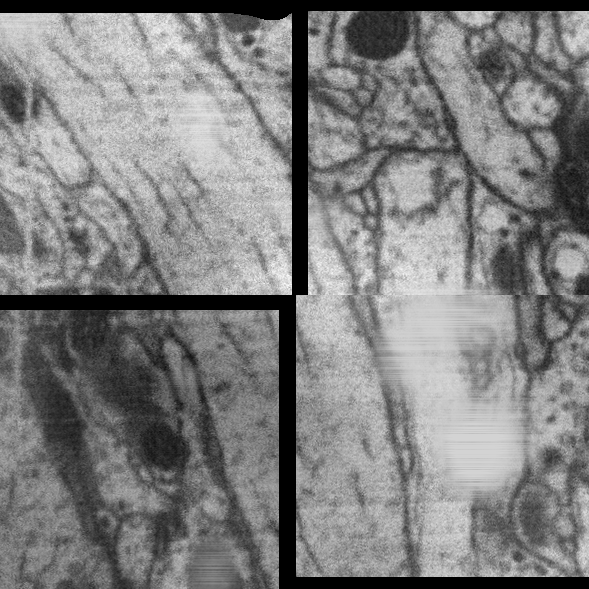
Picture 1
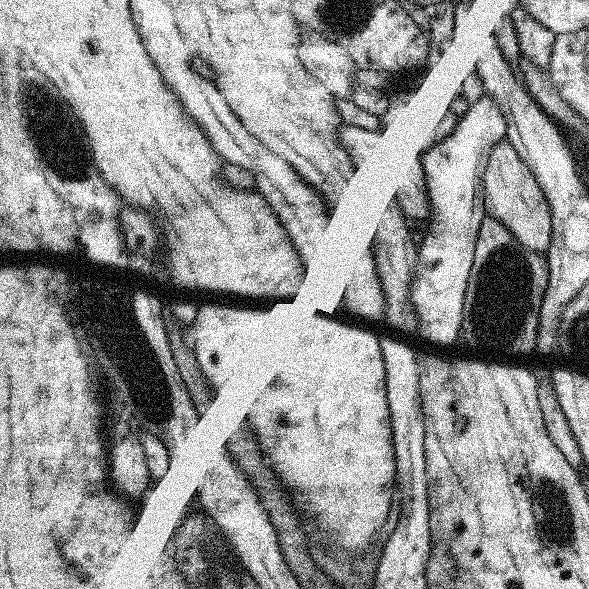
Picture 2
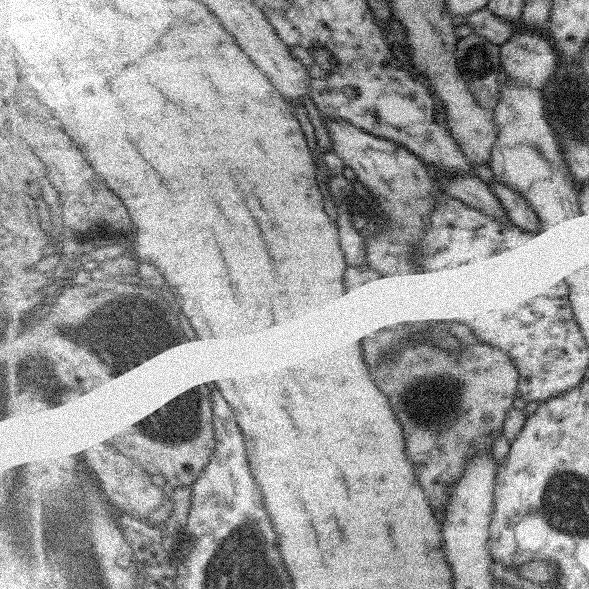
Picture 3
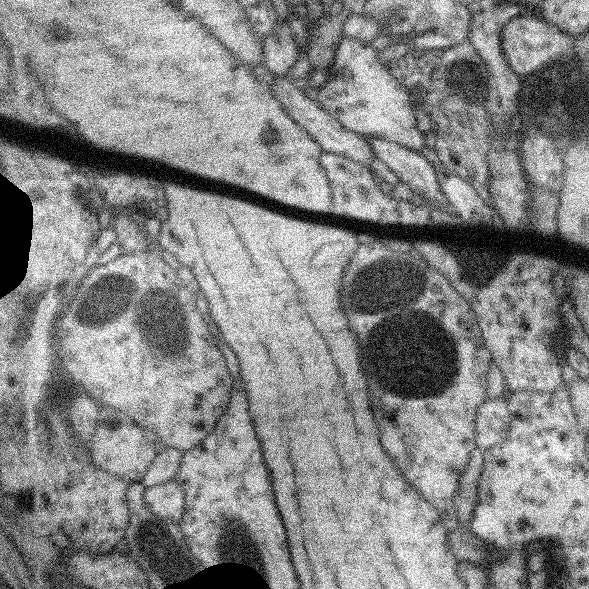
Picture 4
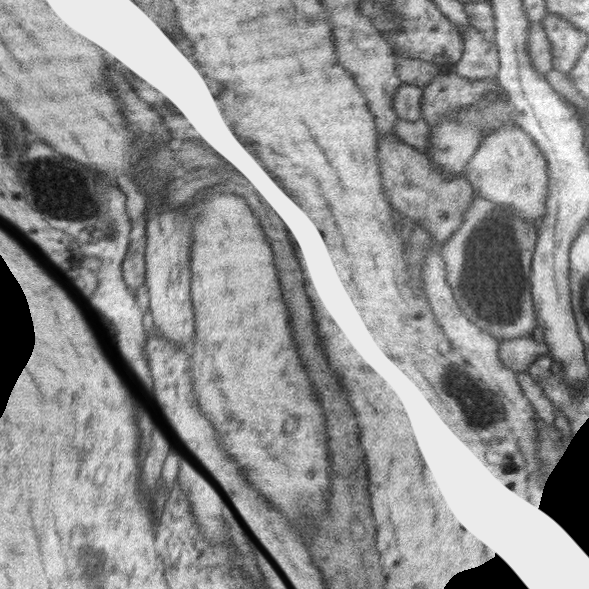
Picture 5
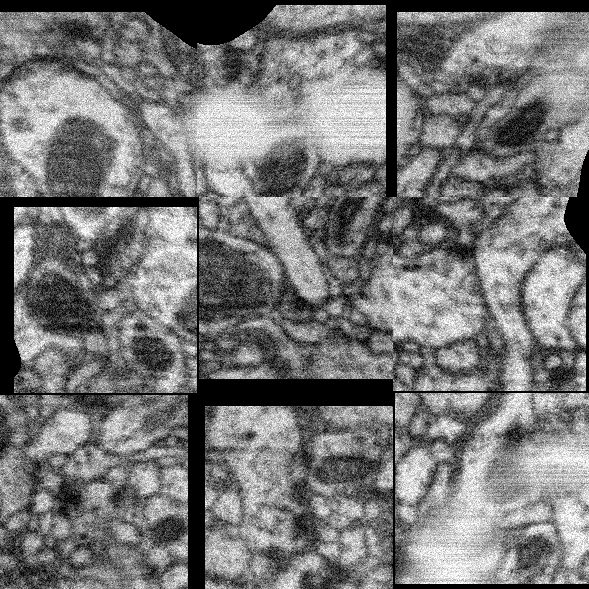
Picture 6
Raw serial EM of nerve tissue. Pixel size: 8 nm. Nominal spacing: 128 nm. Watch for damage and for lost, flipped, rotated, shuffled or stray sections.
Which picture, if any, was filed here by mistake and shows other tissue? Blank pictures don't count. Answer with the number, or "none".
6

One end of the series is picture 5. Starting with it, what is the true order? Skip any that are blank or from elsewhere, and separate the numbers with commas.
5, 2, 1, 3, 4

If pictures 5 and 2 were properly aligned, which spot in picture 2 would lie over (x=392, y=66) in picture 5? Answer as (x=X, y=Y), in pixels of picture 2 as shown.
(x=361, y=75)

